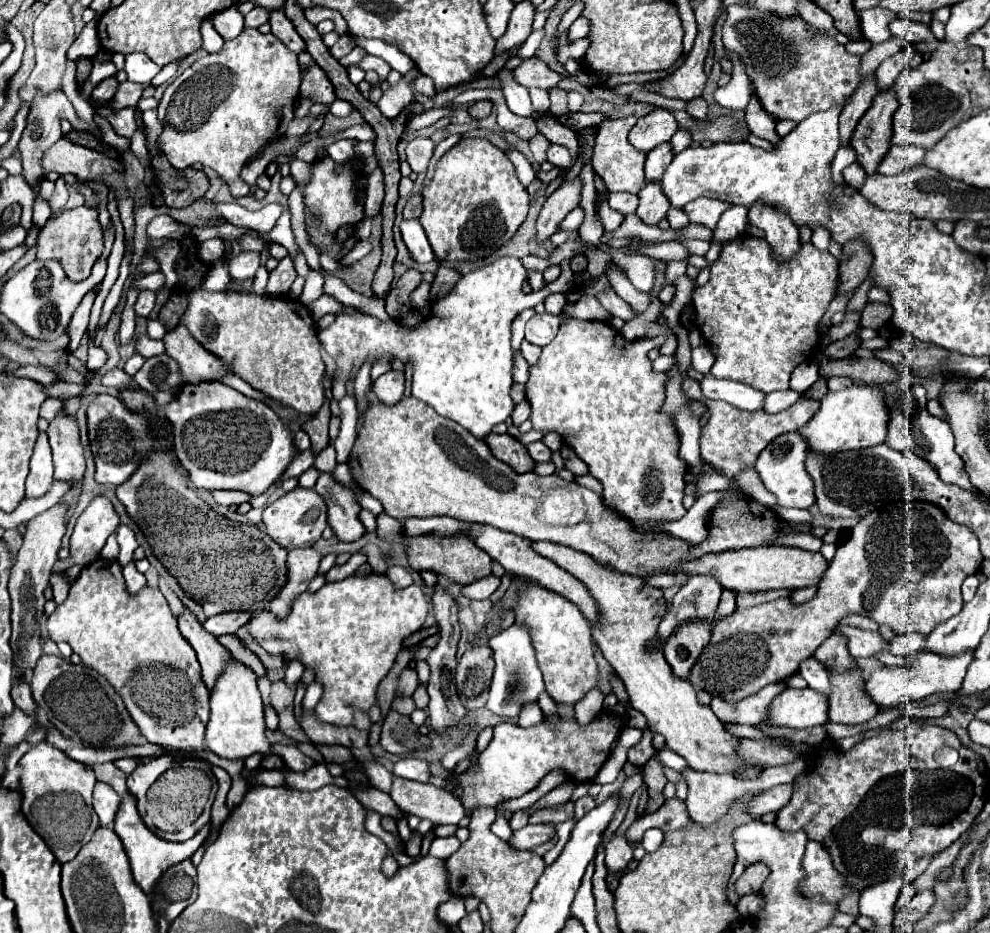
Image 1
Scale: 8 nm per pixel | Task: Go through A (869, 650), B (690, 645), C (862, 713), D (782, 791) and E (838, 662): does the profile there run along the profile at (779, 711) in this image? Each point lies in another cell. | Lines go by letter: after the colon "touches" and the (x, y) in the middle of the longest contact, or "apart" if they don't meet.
A: apart
B: apart
C: touches (828, 709)
D: apart
E: apart

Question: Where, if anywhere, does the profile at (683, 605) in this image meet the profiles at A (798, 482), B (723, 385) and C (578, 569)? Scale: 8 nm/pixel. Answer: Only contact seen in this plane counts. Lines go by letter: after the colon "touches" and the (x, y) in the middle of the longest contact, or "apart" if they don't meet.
A: apart
B: apart
C: touches (660, 623)

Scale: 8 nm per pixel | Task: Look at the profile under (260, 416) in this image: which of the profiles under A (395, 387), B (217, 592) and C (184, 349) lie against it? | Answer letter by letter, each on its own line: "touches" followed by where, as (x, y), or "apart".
A: apart
B: touches (192, 485)
C: touches (201, 382)

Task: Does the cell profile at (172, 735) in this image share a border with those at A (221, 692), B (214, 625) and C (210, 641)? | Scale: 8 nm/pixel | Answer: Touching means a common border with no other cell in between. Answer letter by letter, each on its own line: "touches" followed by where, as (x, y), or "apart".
A: touches (207, 720)
B: apart
C: touches (194, 652)

